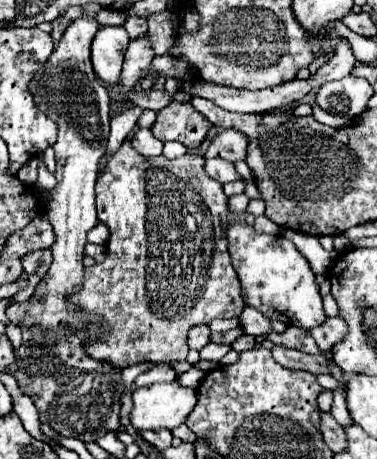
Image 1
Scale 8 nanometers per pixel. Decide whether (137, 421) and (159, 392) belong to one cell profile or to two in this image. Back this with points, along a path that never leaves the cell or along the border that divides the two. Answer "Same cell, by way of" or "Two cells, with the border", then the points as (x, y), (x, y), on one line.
Same cell, by way of (155, 411)

